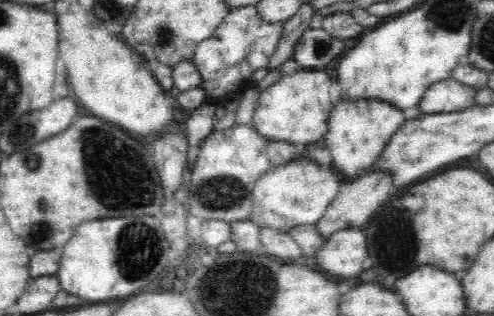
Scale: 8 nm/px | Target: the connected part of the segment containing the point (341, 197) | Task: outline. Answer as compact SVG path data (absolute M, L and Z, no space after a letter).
M387 171L364 172L358 178L345 179L340 186L337 197L329 203L329 206L323 212L323 216L313 224L317 229L319 238L327 239L337 230L361 226L393 192L393 183L391 183L391 173Z

